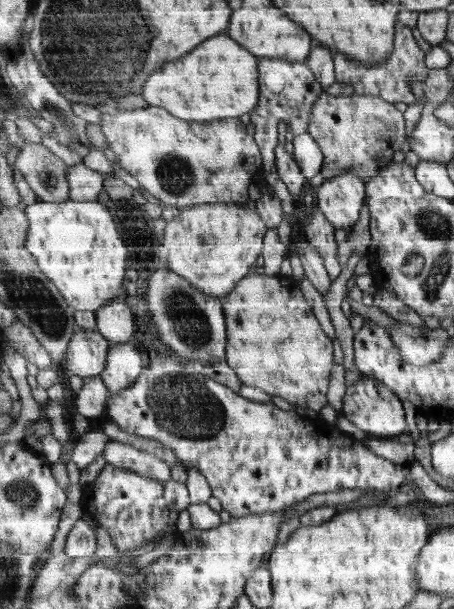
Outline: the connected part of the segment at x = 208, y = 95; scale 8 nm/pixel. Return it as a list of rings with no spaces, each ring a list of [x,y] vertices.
[[[223,33],[201,44],[183,62],[173,62],[167,64],[163,70],[157,70],[155,76],[151,76],[151,80],[145,84],[144,100],[147,100],[150,106],[162,107],[168,112],[173,112],[173,116],[182,120],[206,123],[217,119],[239,119],[243,114],[250,115],[259,105],[261,89],[259,64],[258,56],[227,33]]]

